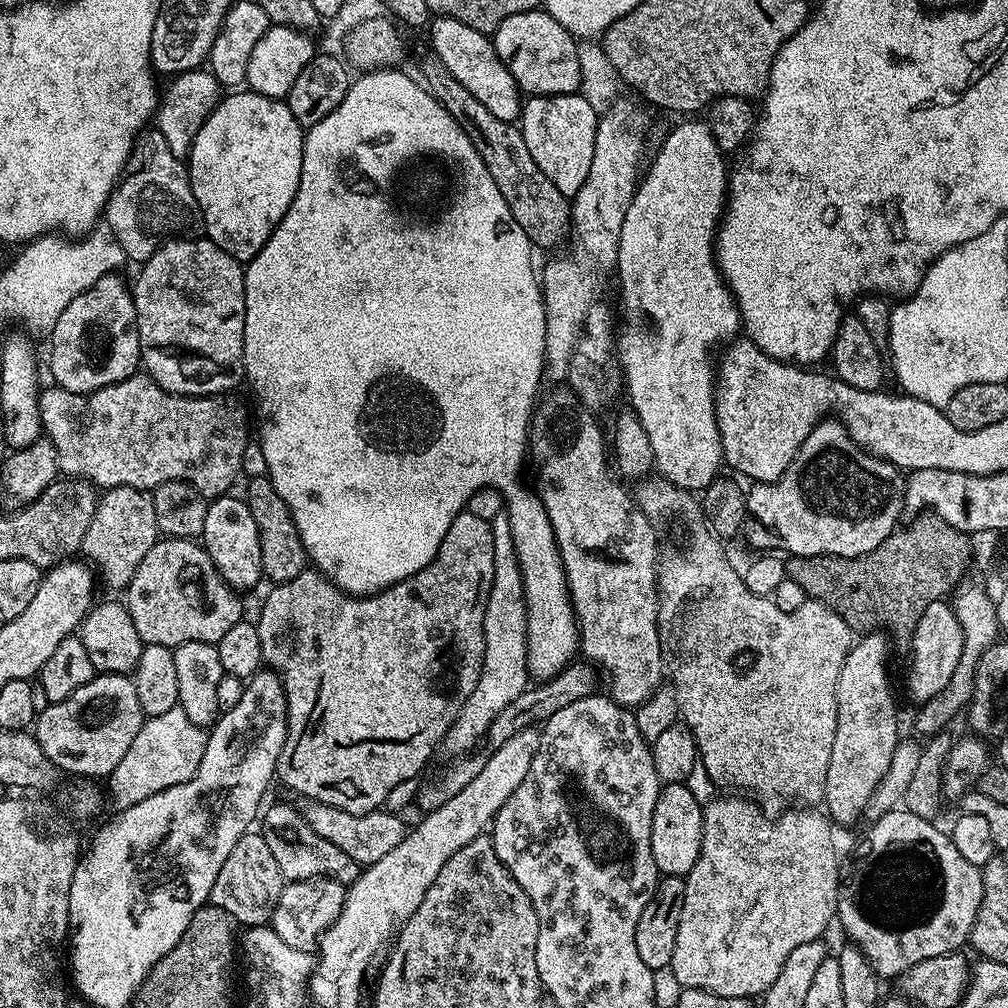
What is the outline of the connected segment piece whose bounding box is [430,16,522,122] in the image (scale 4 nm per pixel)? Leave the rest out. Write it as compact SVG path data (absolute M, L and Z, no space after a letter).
M436 16L431 21L432 48L434 56L442 63L450 74L478 98L495 117L515 121L522 112L522 93L514 82L510 70L498 58L496 47L485 33L474 30L462 22L449 16Z

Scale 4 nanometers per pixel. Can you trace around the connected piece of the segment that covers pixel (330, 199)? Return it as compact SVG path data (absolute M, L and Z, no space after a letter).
M377 68L365 71L363 74L351 81L348 86L348 93L342 102L322 122L311 125L304 133L304 153L302 154L302 174L298 182L298 190L294 202L290 202L290 210L278 222L274 234L258 250L254 259L247 261L244 268L244 374L247 383L252 383L252 392L256 395L256 400L260 403L260 412L265 416L265 420L260 424L260 436L258 442L262 446L262 454L266 454L266 466L268 467L267 477L272 481L274 490L286 502L290 514L294 518L294 526L298 526L298 534L304 543L304 549L308 552L308 559L319 571L323 572L333 584L339 586L341 592L347 592L350 596L371 596L374 592L382 592L389 588L391 584L402 582L414 574L418 574L427 564L438 554L442 542L446 538L446 530L450 530L450 522L459 512L465 511L468 507L470 494L479 488L496 488L504 495L506 505L506 515L509 522L514 526L516 538L516 553L520 555L520 569L524 579L524 593L526 594L526 634L528 635L528 670L537 681L543 682L551 680L557 676L564 668L573 663L577 655L580 642L580 630L576 626L576 611L572 608L572 598L568 589L568 578L564 569L564 562L560 548L556 545L556 535L552 529L550 518L546 514L544 504L535 491L531 492L526 485L520 481L520 471L524 468L524 455L530 452L530 425L534 420L534 409L538 404L536 391L540 388L540 380L544 376L544 347L546 346L546 310L544 309L544 293L541 281L538 279L538 272L532 269L532 252L534 245L527 236L526 231L512 220L510 206L506 204L506 199L502 198L502 193L498 190L497 183L490 176L490 171L486 168L481 154L475 149L474 143L467 137L466 132L451 117L450 113L439 103L428 91L419 79L411 80L406 73L400 72L396 68Z

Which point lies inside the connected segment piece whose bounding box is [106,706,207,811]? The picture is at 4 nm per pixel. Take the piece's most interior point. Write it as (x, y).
(167, 751)

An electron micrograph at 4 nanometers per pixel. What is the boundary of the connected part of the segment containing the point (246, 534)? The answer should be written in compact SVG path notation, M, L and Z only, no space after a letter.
M225 494L215 497L209 503L206 510L206 526L202 537L202 547L208 551L210 562L218 570L218 574L225 582L237 593L244 594L247 588L255 586L264 576L264 567L262 566L262 542L258 542L258 525L254 523L254 514L250 514L250 506L247 499L240 500L233 494Z

